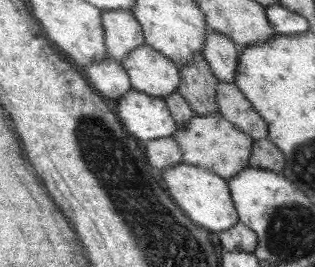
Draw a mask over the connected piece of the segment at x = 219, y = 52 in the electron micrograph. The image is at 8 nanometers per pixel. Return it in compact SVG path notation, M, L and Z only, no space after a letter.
M210 29L206 38L205 50L202 54L210 62L210 67L219 81L235 83L241 51L236 42L219 34L215 29Z

